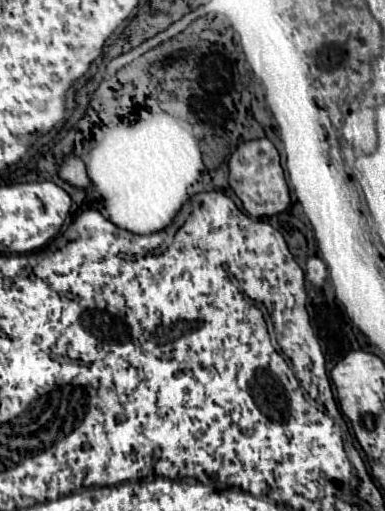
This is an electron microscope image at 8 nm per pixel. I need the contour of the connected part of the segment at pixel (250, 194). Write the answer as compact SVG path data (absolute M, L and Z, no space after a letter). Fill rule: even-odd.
M254 139L254 141L244 141L238 145L238 149L232 153L228 161L230 173L228 173L228 183L236 197L242 201L242 207L246 209L248 215L252 217L272 217L288 209L290 205L290 193L288 185L284 179L284 171L280 167L280 155L272 141L268 139Z

